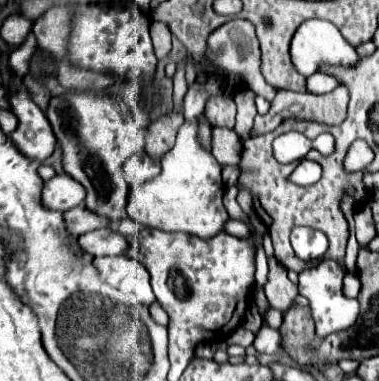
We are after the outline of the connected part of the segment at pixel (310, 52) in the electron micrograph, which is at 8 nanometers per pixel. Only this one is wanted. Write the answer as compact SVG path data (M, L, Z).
M310 19L304 21L290 41L292 65L304 77L318 71L320 65L356 65L360 59L352 45L340 35L338 27L330 21Z

